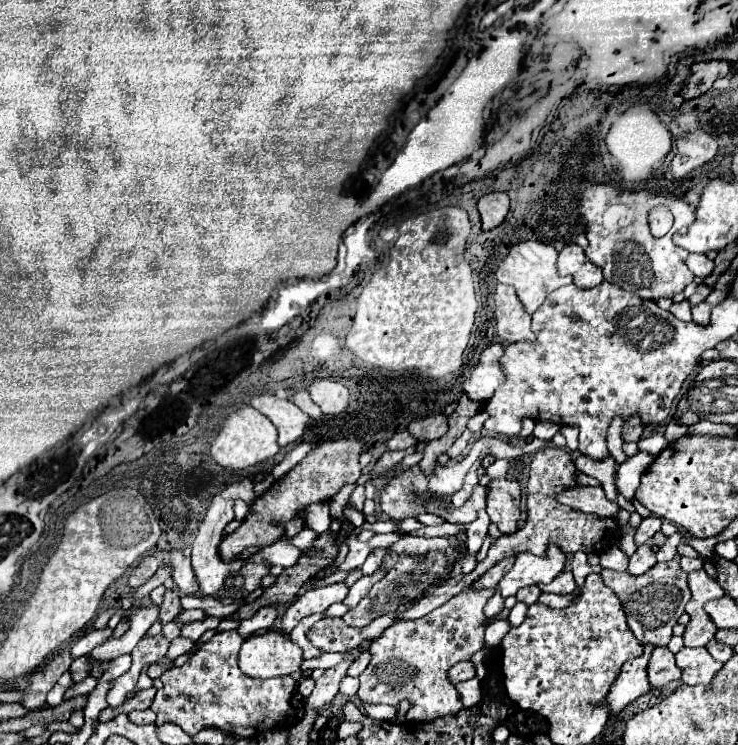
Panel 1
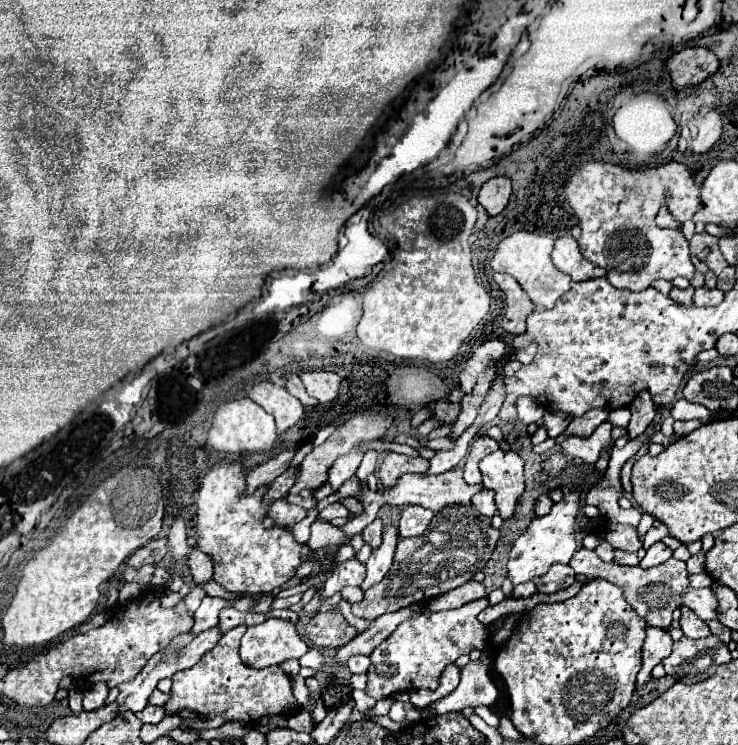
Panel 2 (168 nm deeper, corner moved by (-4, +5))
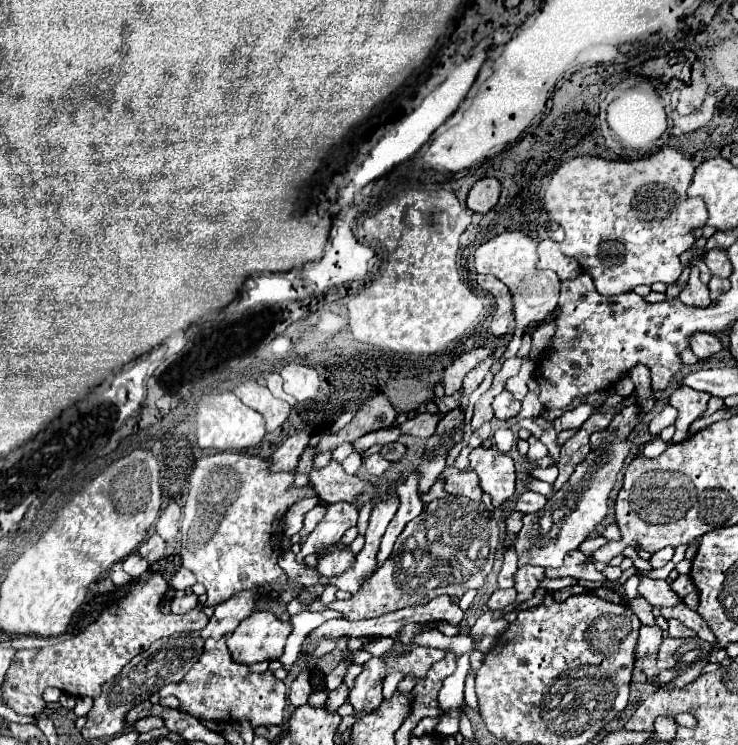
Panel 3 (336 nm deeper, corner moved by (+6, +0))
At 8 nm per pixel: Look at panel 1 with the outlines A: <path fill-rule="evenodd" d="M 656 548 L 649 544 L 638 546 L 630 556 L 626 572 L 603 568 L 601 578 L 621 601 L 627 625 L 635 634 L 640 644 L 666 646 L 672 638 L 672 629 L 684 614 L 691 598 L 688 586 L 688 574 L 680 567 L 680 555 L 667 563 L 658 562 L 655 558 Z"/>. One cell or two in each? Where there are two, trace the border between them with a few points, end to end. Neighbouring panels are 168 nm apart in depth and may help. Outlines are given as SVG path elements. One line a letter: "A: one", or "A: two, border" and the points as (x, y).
A: two, border (657, 561), (641, 574), (636, 575), (626, 572)

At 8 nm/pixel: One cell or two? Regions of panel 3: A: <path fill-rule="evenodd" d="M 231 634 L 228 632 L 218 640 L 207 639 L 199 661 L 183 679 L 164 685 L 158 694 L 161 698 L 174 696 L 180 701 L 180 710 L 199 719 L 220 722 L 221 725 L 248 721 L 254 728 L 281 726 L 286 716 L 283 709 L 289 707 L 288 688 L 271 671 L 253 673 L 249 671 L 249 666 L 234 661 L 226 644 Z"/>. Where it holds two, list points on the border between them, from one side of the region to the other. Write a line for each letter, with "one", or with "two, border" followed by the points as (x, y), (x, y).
A: one

